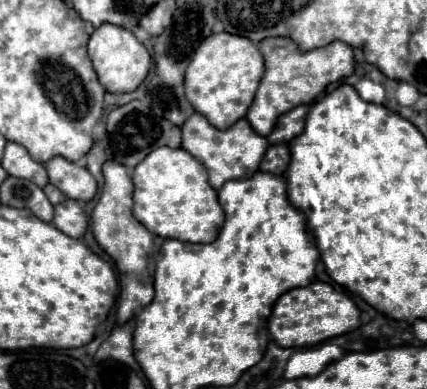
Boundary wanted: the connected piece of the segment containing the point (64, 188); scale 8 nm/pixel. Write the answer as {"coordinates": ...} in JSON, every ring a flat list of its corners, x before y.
{"coordinates":[[62,157,50,159,46,165,50,183,54,183,68,199,76,201,90,201,96,195,96,179,88,173,88,169,70,163]]}

